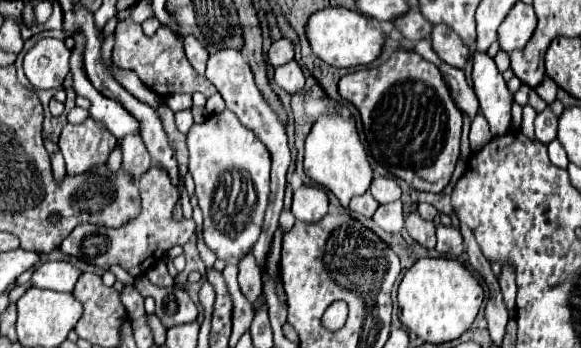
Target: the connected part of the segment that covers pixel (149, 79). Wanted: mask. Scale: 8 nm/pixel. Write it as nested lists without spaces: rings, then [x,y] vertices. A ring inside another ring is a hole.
[[[133,19],[119,21],[115,29],[115,47],[113,47],[111,61],[119,69],[135,71],[137,77],[143,81],[143,85],[161,97],[167,97],[173,93],[193,95],[199,92],[209,98],[217,93],[215,86],[191,67],[183,51],[183,41],[177,39],[173,31],[167,27],[159,27],[153,37],[145,37],[141,31],[141,25],[135,23]]]

